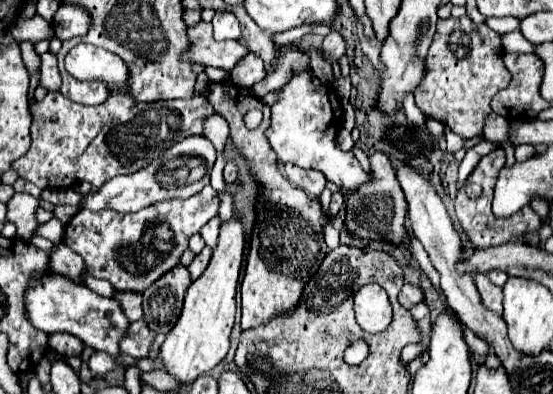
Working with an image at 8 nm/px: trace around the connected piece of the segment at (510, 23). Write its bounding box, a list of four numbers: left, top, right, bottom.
[486,17,521,35]

